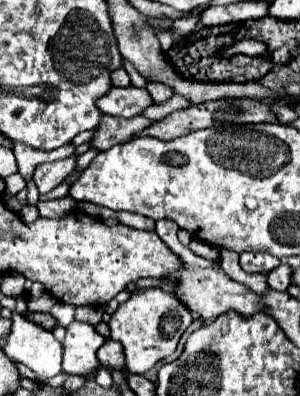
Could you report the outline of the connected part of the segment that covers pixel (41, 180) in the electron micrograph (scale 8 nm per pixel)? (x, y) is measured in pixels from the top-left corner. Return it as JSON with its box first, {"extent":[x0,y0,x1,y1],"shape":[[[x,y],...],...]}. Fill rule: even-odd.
{"extent":[33,157,77,195],"shape":[[[67,157],[63,161],[39,165],[35,169],[35,173],[33,173],[33,181],[37,183],[39,195],[45,195],[53,187],[57,187],[63,181],[63,177],[67,177],[75,169],[75,165],[77,165],[77,159],[75,157]]]}

